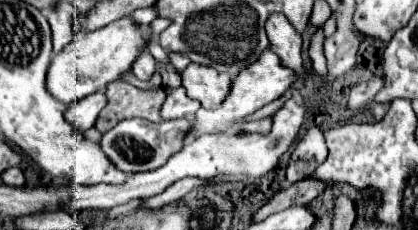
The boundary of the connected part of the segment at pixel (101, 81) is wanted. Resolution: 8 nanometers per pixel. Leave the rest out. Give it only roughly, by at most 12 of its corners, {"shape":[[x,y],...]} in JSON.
{"shape":[[124,17],[52,57],[48,93],[70,105],[130,71],[144,27]]}

